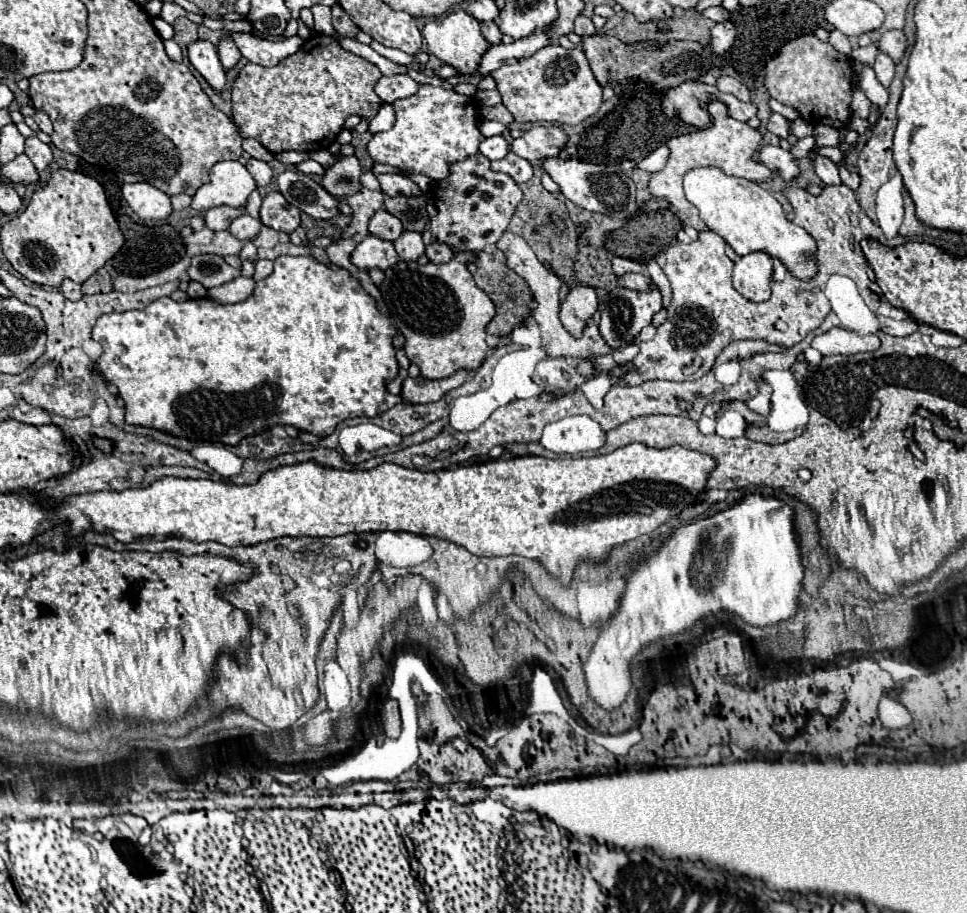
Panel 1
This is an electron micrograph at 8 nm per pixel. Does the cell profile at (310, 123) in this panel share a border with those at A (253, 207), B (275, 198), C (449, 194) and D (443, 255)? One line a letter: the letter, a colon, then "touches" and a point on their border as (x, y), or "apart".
A: apart
B: apart
C: apart
D: apart

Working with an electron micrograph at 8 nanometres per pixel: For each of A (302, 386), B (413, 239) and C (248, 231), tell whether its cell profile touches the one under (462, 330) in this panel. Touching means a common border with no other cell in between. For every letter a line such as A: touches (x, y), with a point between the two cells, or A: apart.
A: touches (391, 321)
B: touches (407, 261)
C: apart

